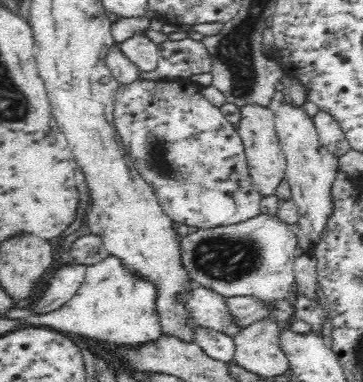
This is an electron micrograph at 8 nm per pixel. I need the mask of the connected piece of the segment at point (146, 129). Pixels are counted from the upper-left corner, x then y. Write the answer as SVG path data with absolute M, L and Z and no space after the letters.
M188 78L177 79L157 79L157 80L139 80L130 84L122 84L116 92L116 100L113 101L113 126L117 132L120 142L128 153L128 158L132 160L133 169L152 185L156 198L159 200L163 211L174 221L185 223L185 225L195 225L196 229L215 229L226 225L241 223L261 214L261 199L264 197L259 191L253 189L252 180L248 174L248 162L245 158L243 140L232 123L220 111L219 106L210 103L202 93L203 86L194 83Z

